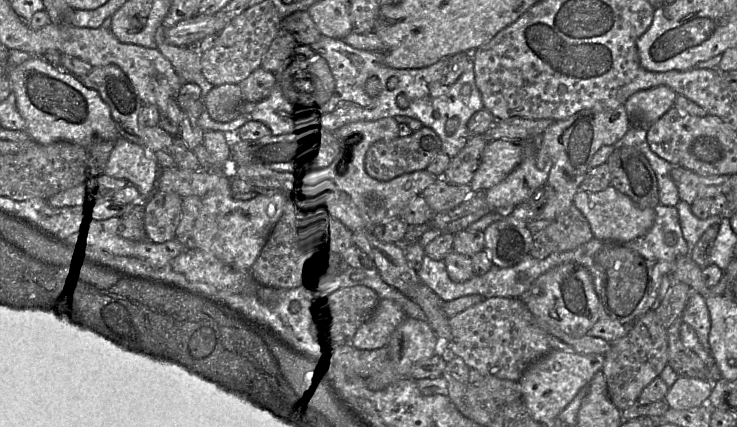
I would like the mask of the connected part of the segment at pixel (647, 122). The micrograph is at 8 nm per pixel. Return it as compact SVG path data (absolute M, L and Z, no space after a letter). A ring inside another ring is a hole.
M668 86L634 93L624 104L630 127L647 129L674 105L676 97L677 94Z

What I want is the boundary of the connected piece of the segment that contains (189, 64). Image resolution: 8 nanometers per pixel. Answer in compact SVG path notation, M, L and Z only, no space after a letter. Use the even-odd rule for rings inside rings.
M163 26L156 33L156 48L169 60L182 82L192 82L194 77L201 73L200 53L195 47L167 43Z

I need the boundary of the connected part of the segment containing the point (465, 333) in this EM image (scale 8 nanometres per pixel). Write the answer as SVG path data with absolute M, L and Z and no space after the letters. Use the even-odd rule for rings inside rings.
M485 298L449 318L449 356L461 358L480 373L518 381L532 363L552 351L547 333L533 323L533 318L521 298Z

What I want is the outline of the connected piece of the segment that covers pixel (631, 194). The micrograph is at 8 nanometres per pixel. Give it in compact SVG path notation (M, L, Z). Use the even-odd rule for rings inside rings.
M631 146L615 147L606 161L610 170L610 186L629 197L639 208L654 208L659 204L659 190L656 175L645 157Z

